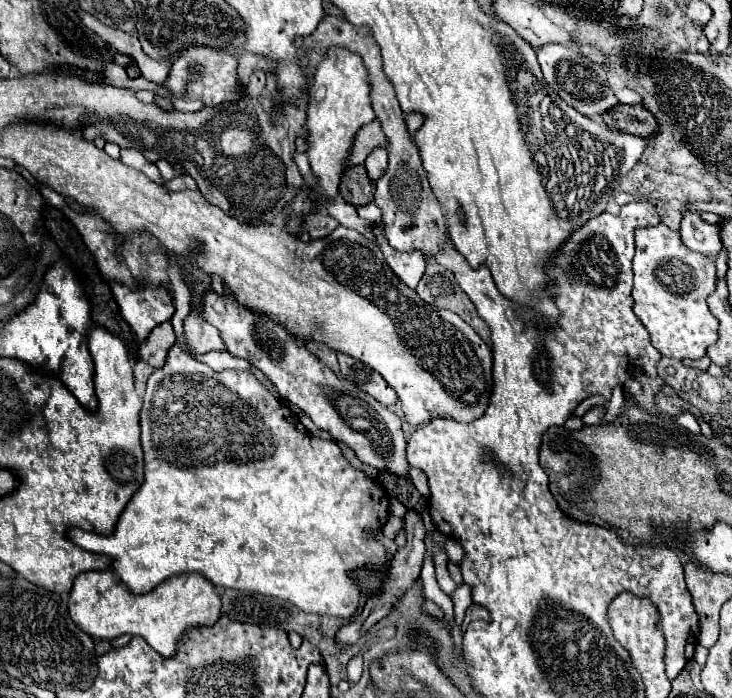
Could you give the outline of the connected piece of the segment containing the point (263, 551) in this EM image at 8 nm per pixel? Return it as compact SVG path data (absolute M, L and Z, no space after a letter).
M174 344L168 350L166 364L162 368L156 368L154 374L148 378L146 392L144 392L144 404L140 410L140 442L144 450L144 482L136 490L136 494L126 504L124 512L118 516L116 530L108 536L96 534L96 532L82 532L80 528L68 530L68 540L92 554L104 554L110 558L110 570L124 582L124 586L132 594L148 594L152 592L160 582L166 582L172 576L182 576L188 572L202 574L212 582L216 588L232 588L240 592L250 594L262 594L262 596L274 596L280 598L292 606L296 606L300 612L310 614L328 614L338 618L350 618L356 614L358 602L360 602L360 588L354 580L348 578L348 570L370 564L370 566L382 566L388 560L388 552L384 546L380 546L374 540L368 540L364 532L368 528L380 530L388 516L388 498L384 490L372 482L364 472L354 470L342 456L336 442L326 442L316 436L312 436L290 412L288 406L278 402L248 370L222 370L214 372L206 364L196 362L184 350Z

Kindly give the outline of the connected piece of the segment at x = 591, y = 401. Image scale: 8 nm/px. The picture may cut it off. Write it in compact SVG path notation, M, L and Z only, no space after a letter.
M590 396L584 399L575 409L572 416L574 417L582 417L586 412L592 409L595 406L601 406L606 403L606 400L603 396Z

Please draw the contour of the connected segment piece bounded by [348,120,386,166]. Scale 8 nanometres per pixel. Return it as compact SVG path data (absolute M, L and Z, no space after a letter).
M374 120L366 126L362 126L352 142L350 154L348 154L348 166L356 166L356 164L364 164L366 156L372 152L372 148L376 146L386 146L386 138L384 132L380 128L380 122Z

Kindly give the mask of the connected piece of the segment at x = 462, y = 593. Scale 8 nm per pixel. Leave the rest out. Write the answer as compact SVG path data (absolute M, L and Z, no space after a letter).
M460 584L460 586L458 586L458 590L456 590L456 592L454 592L454 596L452 596L452 602L454 602L456 622L458 622L458 624L462 624L462 620L464 620L464 612L466 612L466 608L472 604L470 588L468 588L468 586L464 586L464 584Z

